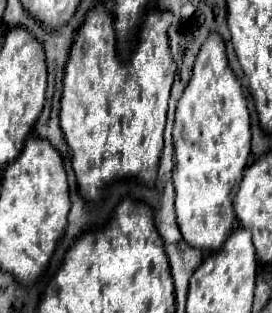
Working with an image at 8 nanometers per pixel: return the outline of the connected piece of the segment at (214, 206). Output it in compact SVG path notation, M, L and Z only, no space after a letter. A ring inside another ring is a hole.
M211 32L197 54L189 86L185 88L177 106L175 128L173 128L173 146L175 146L173 182L177 192L175 210L177 210L177 224L189 246L197 246L201 250L213 252L229 236L229 230L233 228L233 220L235 220L235 212L233 212L235 184L241 180L243 170L249 162L249 152L251 152L249 142L251 142L249 110L247 110L247 100L243 96L243 88L227 64L221 36L217 32Z

